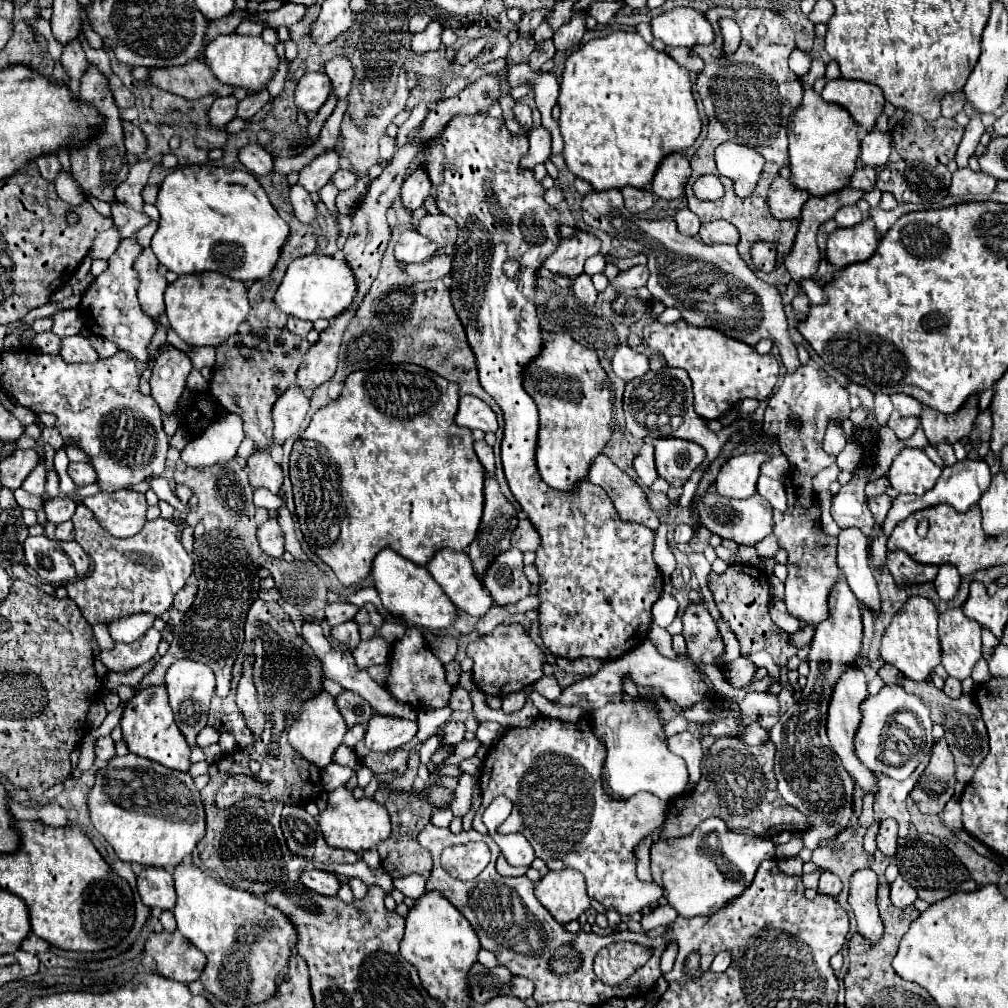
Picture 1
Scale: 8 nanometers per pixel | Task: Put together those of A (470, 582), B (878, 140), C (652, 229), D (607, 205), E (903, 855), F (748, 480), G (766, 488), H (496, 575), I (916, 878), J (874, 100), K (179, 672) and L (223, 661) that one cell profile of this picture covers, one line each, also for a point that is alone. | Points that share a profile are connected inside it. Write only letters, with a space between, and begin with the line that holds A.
A
B
C D
E I
F
G
H
J
K
L

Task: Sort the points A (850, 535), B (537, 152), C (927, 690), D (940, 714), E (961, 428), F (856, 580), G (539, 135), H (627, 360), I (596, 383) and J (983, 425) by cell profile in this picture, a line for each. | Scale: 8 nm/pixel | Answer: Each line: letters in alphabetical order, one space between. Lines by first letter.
A F
B G
C D
E
H
I
J

